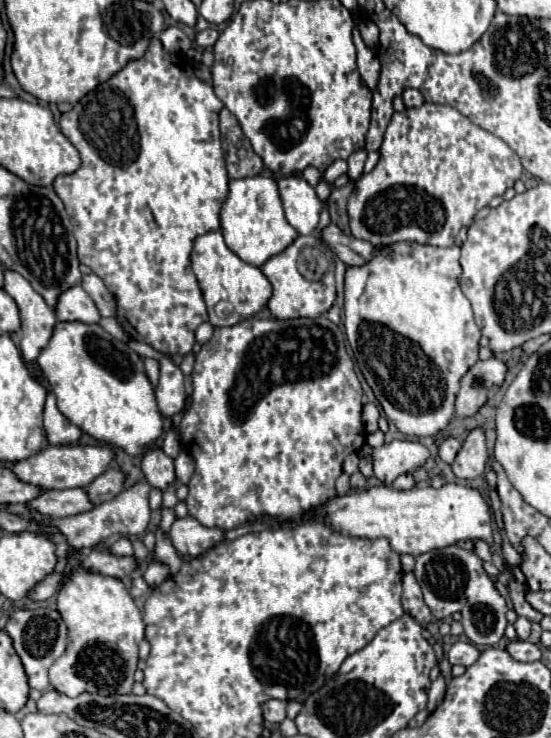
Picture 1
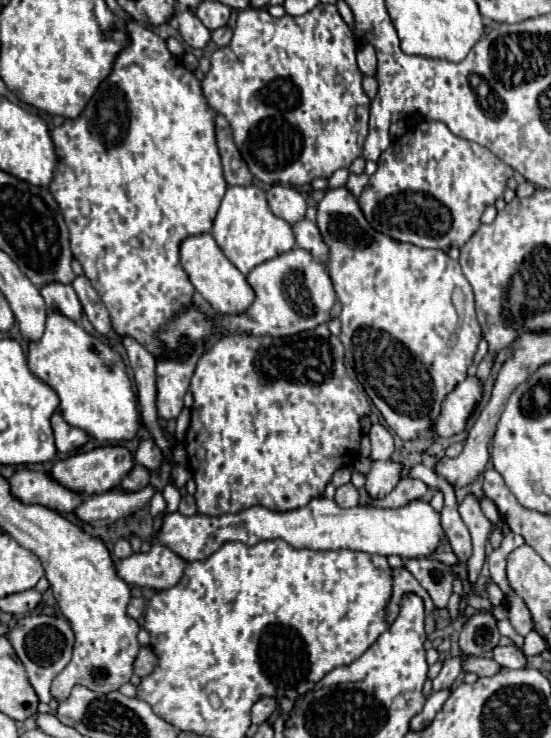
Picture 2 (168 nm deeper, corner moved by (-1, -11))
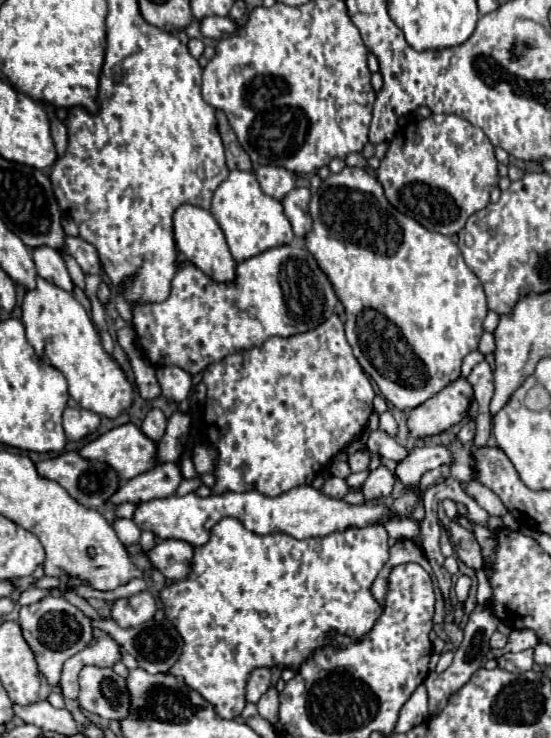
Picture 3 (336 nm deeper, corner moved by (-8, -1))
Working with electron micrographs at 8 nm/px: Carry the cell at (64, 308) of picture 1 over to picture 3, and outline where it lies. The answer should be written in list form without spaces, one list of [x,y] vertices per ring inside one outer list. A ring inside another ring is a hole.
[[[43,245],[43,247],[31,249],[31,255],[33,255],[33,263],[35,263],[39,277],[47,277],[47,281],[55,281],[55,285],[59,285],[61,289],[67,289],[67,291],[73,289],[69,271],[67,271],[61,255],[55,249]]]

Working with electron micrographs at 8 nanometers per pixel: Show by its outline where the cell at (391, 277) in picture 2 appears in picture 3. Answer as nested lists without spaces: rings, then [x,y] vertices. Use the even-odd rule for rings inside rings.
[[[345,167],[339,173],[331,173],[325,181],[321,181],[317,193],[311,195],[309,201],[309,213],[313,219],[313,227],[311,231],[305,235],[305,247],[309,249],[309,253],[315,257],[317,265],[321,267],[321,271],[329,277],[339,301],[345,307],[345,333],[347,333],[347,341],[353,347],[353,355],[357,357],[357,361],[361,363],[361,367],[365,369],[365,373],[369,373],[373,377],[373,381],[377,383],[377,387],[381,389],[381,395],[393,403],[397,409],[405,411],[405,409],[413,409],[415,405],[421,405],[423,401],[431,399],[435,393],[439,393],[443,387],[447,387],[449,383],[457,381],[461,375],[461,363],[463,357],[471,351],[477,349],[479,345],[479,337],[483,333],[483,319],[487,315],[487,301],[485,301],[485,293],[483,293],[483,285],[481,281],[475,277],[475,273],[465,265],[463,255],[459,251],[459,247],[441,233],[429,231],[423,225],[419,225],[415,219],[403,215],[401,211],[397,211],[385,197],[381,183],[377,181],[375,175],[367,173],[365,169],[357,169],[357,167]]]

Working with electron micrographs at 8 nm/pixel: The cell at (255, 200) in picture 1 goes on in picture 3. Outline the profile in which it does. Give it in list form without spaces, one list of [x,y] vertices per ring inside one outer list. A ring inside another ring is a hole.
[[[235,169],[229,173],[229,177],[213,193],[211,213],[223,229],[229,251],[237,263],[255,257],[271,247],[287,245],[295,239],[291,223],[287,221],[287,217],[283,217],[283,205],[277,199],[267,197],[259,189],[259,183],[255,181],[255,175],[251,171]]]

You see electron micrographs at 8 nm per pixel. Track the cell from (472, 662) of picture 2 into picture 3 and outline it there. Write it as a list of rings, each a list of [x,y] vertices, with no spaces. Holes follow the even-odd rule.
[[[527,649],[527,651],[521,651],[521,653],[509,653],[509,655],[505,655],[503,659],[499,659],[499,665],[503,667],[505,663],[513,663],[513,669],[517,669],[517,671],[521,671],[521,673],[525,673],[525,671],[529,671],[529,669],[533,669],[533,649]]]

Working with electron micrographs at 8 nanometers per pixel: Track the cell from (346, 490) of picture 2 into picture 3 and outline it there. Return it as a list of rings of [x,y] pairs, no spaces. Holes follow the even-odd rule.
[[[331,475],[331,477],[325,479],[325,485],[321,487],[321,493],[327,495],[327,497],[331,497],[331,499],[341,499],[343,495],[349,493],[349,487],[347,487],[345,479],[339,479],[339,477]]]

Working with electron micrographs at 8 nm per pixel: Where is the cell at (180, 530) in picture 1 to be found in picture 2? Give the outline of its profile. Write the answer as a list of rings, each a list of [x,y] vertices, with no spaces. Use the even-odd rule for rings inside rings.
[[[320,497],[312,499],[308,507],[286,513],[268,511],[264,507],[250,507],[236,515],[228,513],[220,517],[184,517],[180,513],[170,513],[164,517],[158,539],[164,547],[180,555],[184,561],[204,561],[228,541],[254,545],[264,539],[284,539],[296,549],[352,549],[364,553],[378,553],[384,557],[398,555],[402,559],[418,559],[430,557],[440,547],[440,543],[446,541],[446,533],[440,523],[440,513],[424,499],[416,499],[398,509],[382,509],[374,505],[358,505],[352,509],[344,509],[332,499]]]

